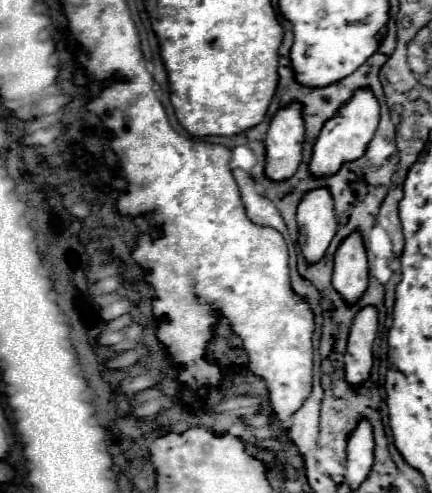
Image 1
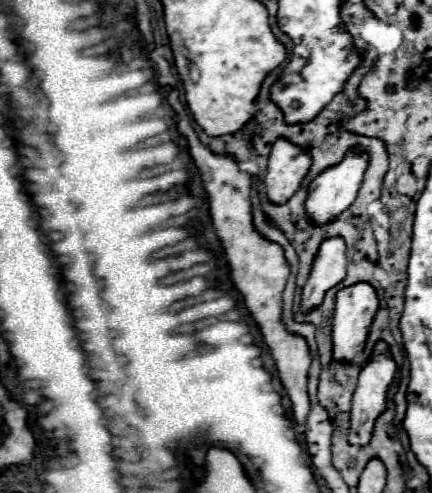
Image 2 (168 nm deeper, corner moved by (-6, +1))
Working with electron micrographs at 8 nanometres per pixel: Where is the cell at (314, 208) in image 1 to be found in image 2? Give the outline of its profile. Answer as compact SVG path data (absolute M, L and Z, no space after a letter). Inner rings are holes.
M328 237L320 243L314 257L308 281L302 289L302 309L312 309L322 303L324 293L346 277L346 245L342 237Z

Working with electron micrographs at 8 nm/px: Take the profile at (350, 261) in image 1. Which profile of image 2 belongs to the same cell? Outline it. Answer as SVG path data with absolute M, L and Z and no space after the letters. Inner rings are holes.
M358 281L338 291L336 295L336 311L332 321L332 341L334 341L334 357L342 361L352 361L362 349L368 335L368 327L378 311L376 289L368 281Z

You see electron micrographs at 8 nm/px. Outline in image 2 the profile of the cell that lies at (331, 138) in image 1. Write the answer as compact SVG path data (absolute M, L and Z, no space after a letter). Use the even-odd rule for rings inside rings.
M350 149L350 151L346 151L346 155L340 163L324 169L320 175L316 175L312 179L312 183L308 187L306 209L308 209L308 215L312 217L314 223L322 225L352 205L352 201L356 199L356 193L360 189L366 165L368 165L368 155L360 149Z

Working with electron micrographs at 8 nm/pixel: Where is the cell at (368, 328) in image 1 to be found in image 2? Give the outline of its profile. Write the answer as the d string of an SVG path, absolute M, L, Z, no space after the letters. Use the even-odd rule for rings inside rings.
M380 339L380 341L374 343L372 355L362 365L362 371L358 375L358 385L356 385L356 391L354 391L354 397L352 397L352 413L350 413L350 437L348 437L350 443L366 445L370 441L372 425L374 425L378 413L382 413L384 407L386 407L386 389L392 383L394 373L396 373L396 363L390 355L390 349L388 349L386 341Z

